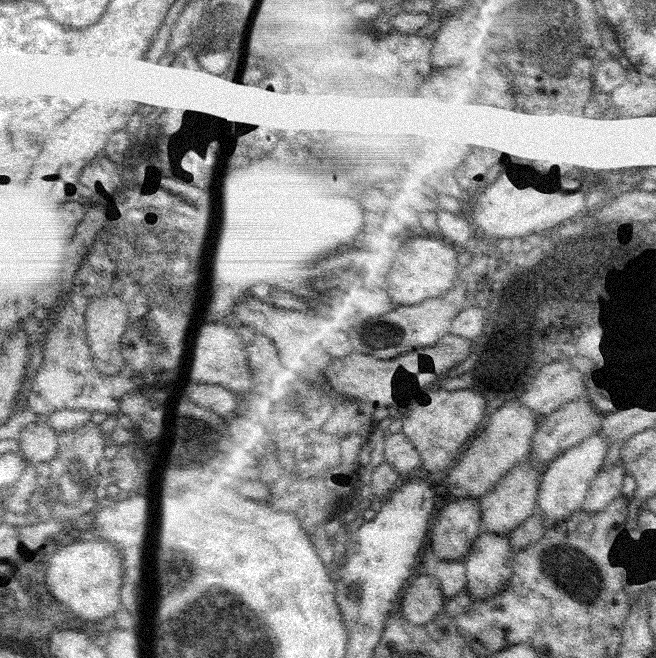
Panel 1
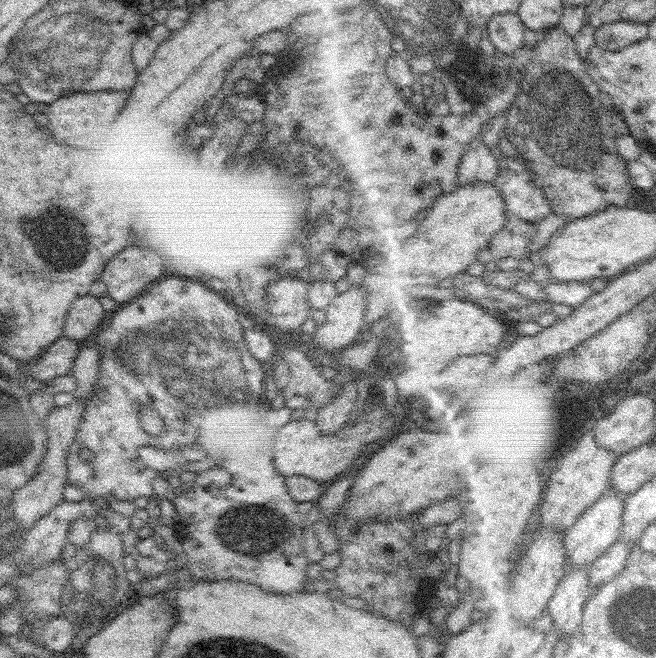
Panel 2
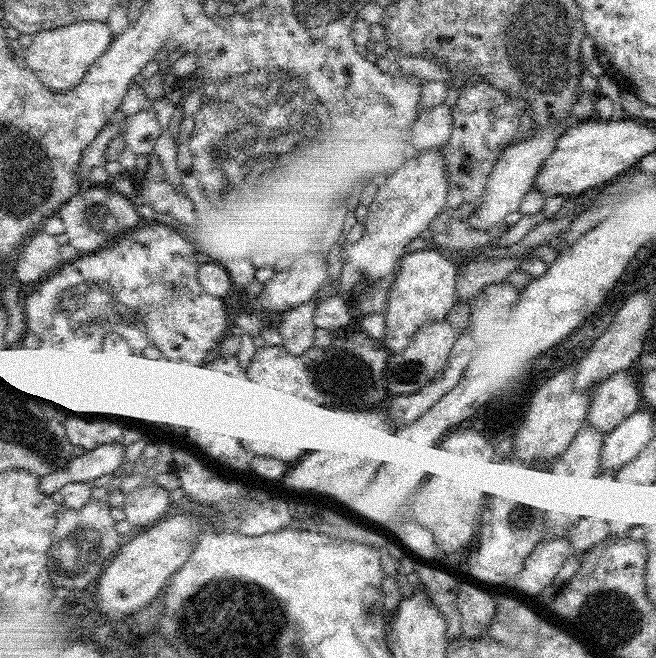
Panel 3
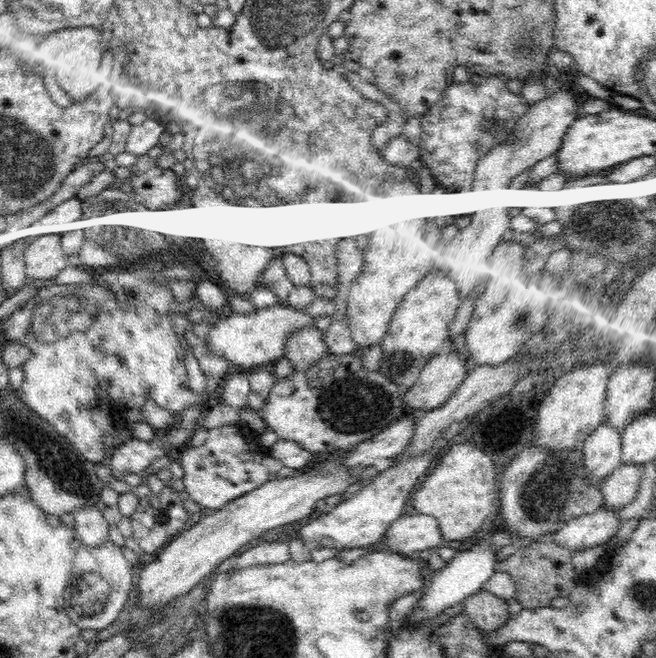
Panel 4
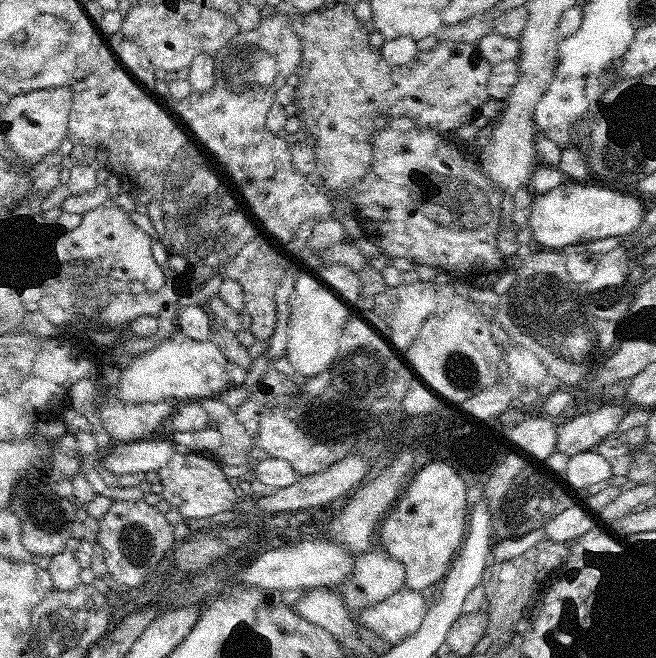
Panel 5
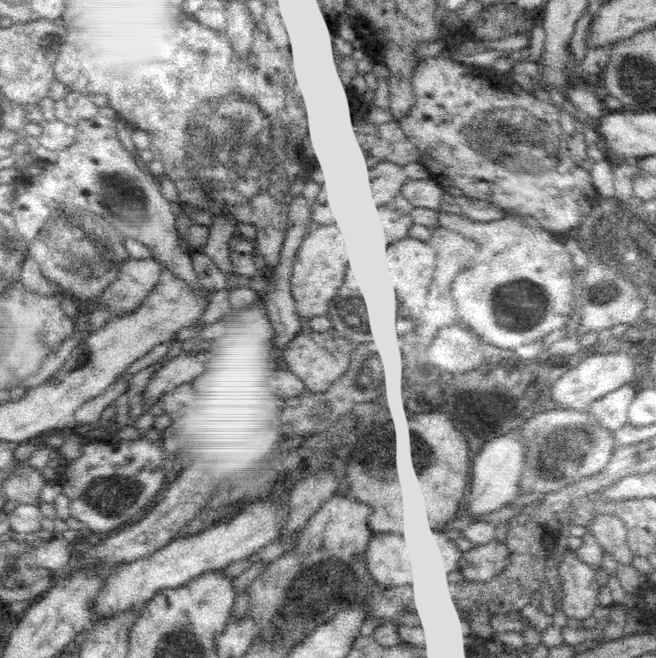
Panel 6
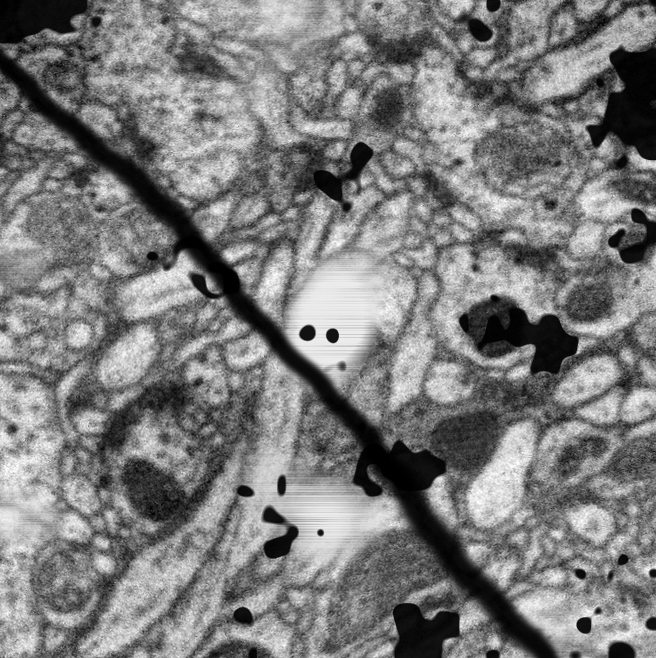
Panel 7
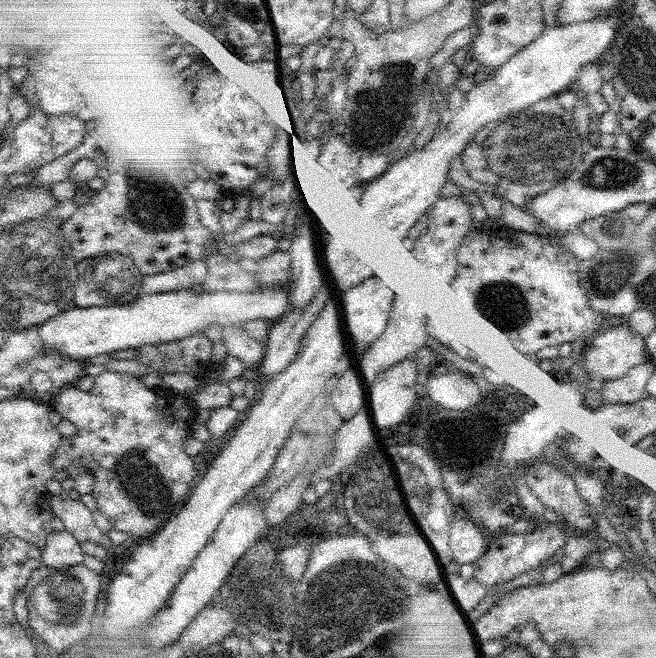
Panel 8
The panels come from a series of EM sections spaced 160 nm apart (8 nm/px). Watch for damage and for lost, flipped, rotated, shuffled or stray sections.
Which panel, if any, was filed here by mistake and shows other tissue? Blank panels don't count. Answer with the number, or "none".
none

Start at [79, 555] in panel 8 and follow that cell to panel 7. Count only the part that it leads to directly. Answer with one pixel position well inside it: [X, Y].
[73, 528]

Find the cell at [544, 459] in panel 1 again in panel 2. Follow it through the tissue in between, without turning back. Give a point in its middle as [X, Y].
[633, 470]

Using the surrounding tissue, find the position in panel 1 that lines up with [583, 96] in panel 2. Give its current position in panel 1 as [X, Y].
[576, 3]

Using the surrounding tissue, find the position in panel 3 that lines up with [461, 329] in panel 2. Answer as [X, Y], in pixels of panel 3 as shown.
[435, 285]

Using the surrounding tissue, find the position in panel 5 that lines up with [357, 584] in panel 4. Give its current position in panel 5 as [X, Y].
[340, 625]

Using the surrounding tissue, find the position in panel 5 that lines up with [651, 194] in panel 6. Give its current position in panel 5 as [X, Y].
[577, 275]

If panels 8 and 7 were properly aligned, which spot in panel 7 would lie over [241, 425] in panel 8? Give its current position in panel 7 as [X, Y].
[243, 405]

